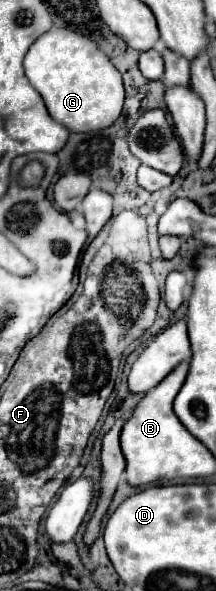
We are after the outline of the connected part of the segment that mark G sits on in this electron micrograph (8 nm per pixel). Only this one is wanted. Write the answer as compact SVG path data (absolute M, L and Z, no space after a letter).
M53 26L29 48L23 68L31 86L43 96L51 118L71 132L103 130L121 116L125 100L121 74L95 42L79 32Z

